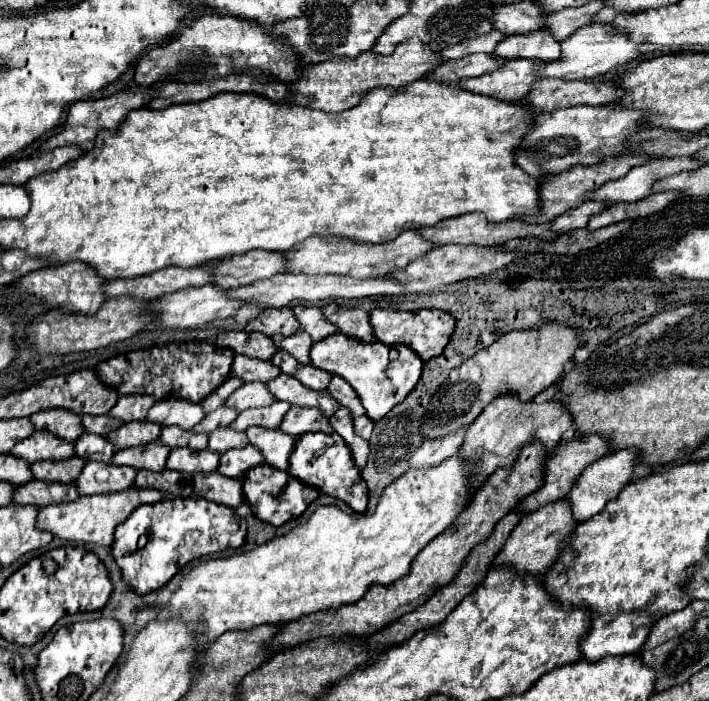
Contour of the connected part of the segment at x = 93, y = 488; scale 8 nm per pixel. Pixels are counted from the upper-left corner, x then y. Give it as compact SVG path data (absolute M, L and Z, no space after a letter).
M87 462L81 470L75 486L81 496L93 494L111 494L121 492L133 486L135 470L129 466L115 466L115 464L101 464L101 462Z

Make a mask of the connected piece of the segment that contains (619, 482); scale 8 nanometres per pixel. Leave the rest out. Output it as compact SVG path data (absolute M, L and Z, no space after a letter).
M633 448L631 450L611 452L605 458L601 458L599 462L589 464L577 476L577 482L573 484L573 488L565 496L565 500L571 504L571 512L573 512L575 522L583 522L583 520L589 520L595 514L599 514L605 508L605 504L609 500L613 500L629 484L629 478L633 476L633 470L635 470L633 464L635 464L635 452L633 452Z

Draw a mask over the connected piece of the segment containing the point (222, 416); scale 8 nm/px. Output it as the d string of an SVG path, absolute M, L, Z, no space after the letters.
M221 406L221 408L209 412L209 414L207 414L207 416L193 428L193 432L205 432L205 434L211 434L211 432L217 430L217 428L229 426L235 418L237 418L237 412L235 412L233 408Z

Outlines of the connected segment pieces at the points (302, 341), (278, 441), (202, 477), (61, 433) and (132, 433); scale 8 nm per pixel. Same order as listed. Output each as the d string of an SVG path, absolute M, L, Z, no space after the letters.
M297 330L293 336L287 336L287 338L273 336L271 340L273 340L273 344L277 348L283 348L285 352L289 352L297 362L301 362L301 364L309 364L311 362L309 360L309 350L311 350L313 340L303 330Z
M253 426L245 430L249 444L257 446L257 450L263 454L265 462L277 470L289 468L289 454L293 450L295 440L289 438L289 434L283 434L281 430L267 430Z
M219 472L193 474L193 496L237 508L243 502L243 484L239 478L225 478Z
M45 410L37 412L29 418L33 422L35 430L47 430L67 442L75 442L83 430L81 430L81 416L67 412L67 410Z
M129 422L121 428L107 434L107 440L119 450L119 448L131 448L131 446L143 446L149 442L155 442L161 434L161 426L153 422Z

